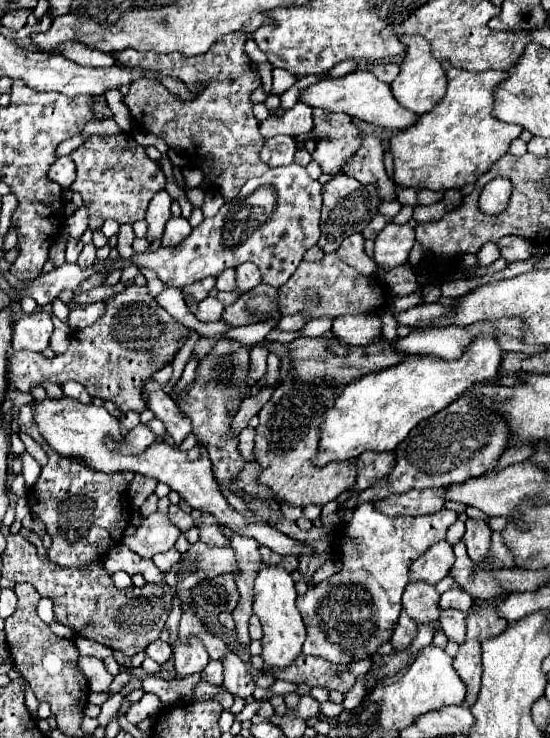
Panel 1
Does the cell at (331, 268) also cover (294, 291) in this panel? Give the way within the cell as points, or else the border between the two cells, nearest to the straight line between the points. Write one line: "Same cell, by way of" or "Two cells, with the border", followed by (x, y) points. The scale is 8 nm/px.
Same cell, by way of (312, 280)

